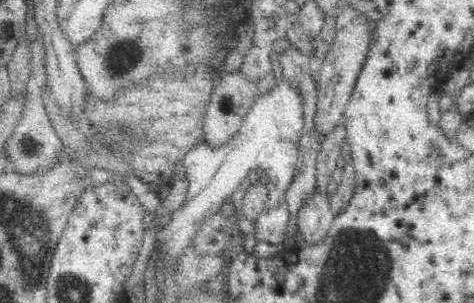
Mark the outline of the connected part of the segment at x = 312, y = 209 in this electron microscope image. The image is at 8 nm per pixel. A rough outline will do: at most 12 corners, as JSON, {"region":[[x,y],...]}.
{"region":[[317,187],[299,212],[300,237],[314,245],[331,229],[330,195]]}

